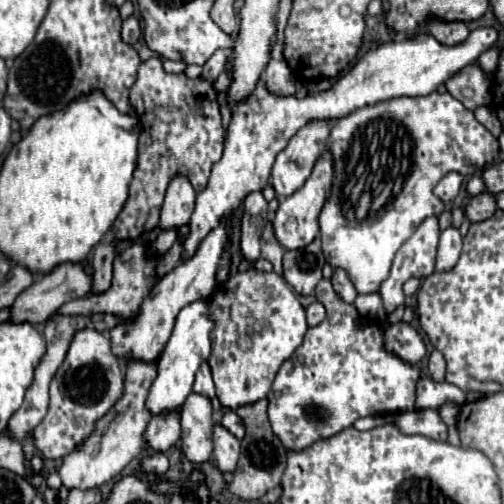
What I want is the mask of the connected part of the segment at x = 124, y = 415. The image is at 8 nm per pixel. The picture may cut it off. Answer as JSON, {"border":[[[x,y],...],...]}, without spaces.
{"border":[[[136,360],[128,362],[124,394],[122,394],[120,402],[116,402],[116,406],[112,406],[112,410],[108,410],[108,414],[104,418],[100,418],[100,422],[96,422],[96,430],[80,446],[76,446],[76,450],[72,450],[72,454],[68,454],[64,458],[64,462],[58,470],[62,484],[68,490],[72,490],[72,488],[90,490],[90,488],[104,486],[116,474],[120,474],[132,458],[136,458],[144,450],[142,434],[144,434],[146,424],[152,418],[152,414],[146,410],[144,402],[146,402],[148,388],[154,382],[154,378],[156,378],[156,364],[146,364],[146,362],[136,362]]]}

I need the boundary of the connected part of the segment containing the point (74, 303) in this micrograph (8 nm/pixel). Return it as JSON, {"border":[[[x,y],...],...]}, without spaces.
{"border":[[[132,244],[130,248],[126,248],[122,254],[116,256],[114,260],[114,276],[112,276],[112,286],[108,292],[94,296],[94,294],[86,294],[84,298],[78,300],[70,300],[64,306],[60,306],[58,314],[82,314],[82,316],[90,316],[94,314],[94,310],[98,312],[110,312],[116,314],[120,318],[132,318],[136,314],[136,310],[140,308],[144,296],[150,292],[150,288],[156,284],[156,276],[154,276],[154,266],[158,260],[148,260],[144,256],[146,252],[146,244]]]}

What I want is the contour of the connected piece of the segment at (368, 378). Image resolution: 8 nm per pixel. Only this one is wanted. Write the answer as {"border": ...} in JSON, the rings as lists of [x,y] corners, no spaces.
{"border":[[[322,280],[322,282],[316,286],[316,300],[322,302],[324,308],[326,308],[326,318],[324,318],[324,322],[320,322],[320,326],[316,326],[314,330],[308,330],[308,332],[306,332],[302,346],[292,354],[290,360],[286,360],[286,362],[280,366],[280,370],[278,370],[278,374],[276,374],[276,380],[274,380],[274,384],[272,384],[272,392],[268,394],[268,400],[270,400],[270,404],[268,404],[268,416],[270,416],[272,430],[274,430],[274,434],[282,440],[282,444],[284,444],[288,450],[302,450],[302,448],[308,448],[310,444],[314,444],[314,442],[318,442],[318,440],[322,440],[322,438],[330,438],[330,436],[334,436],[334,434],[338,434],[338,432],[350,428],[358,418],[364,418],[364,416],[372,416],[372,414],[400,414],[400,412],[412,410],[416,382],[418,382],[420,376],[422,376],[422,374],[420,374],[420,368],[418,368],[416,364],[410,364],[410,362],[402,360],[400,356],[396,356],[394,352],[390,352],[390,350],[386,348],[384,330],[380,328],[380,324],[376,324],[376,322],[364,322],[364,320],[360,318],[360,314],[358,314],[358,310],[356,310],[354,304],[346,304],[338,294],[334,294],[330,280]]]}

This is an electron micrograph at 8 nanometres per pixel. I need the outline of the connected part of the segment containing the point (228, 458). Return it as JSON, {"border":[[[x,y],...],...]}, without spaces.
{"border":[[[220,424],[214,426],[214,460],[222,472],[234,472],[240,456],[240,440]]]}

